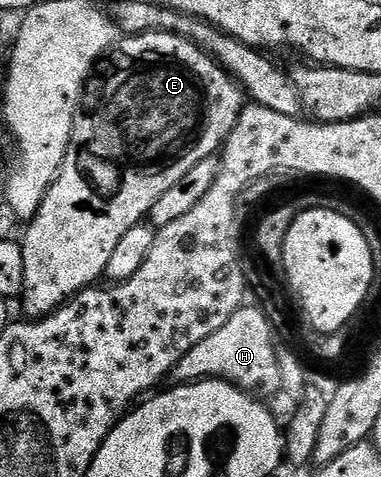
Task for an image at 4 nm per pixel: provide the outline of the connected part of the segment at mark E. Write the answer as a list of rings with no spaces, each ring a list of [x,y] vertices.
[[[176,33],[121,36],[104,54],[103,65],[104,70],[85,84],[82,108],[72,124],[72,142],[64,165],[22,236],[26,263],[22,302],[28,312],[25,314],[32,319],[62,308],[71,297],[93,288],[107,274],[110,255],[114,255],[122,235],[141,224],[151,214],[154,203],[186,171],[198,167],[202,159],[213,156],[223,146],[246,104],[246,94],[236,78],[201,45]]]

